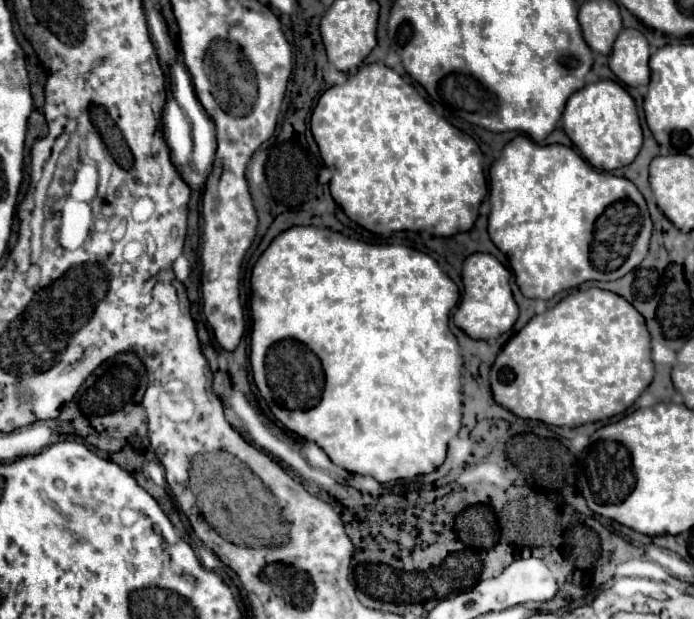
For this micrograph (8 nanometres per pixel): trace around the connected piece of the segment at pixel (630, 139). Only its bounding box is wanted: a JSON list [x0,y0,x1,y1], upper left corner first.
[562,81,642,171]

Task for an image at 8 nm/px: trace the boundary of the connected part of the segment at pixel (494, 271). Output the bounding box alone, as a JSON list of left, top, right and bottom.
[454,253,518,339]

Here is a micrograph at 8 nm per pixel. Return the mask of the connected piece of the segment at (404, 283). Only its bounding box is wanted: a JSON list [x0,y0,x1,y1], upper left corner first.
[250,227,463,483]

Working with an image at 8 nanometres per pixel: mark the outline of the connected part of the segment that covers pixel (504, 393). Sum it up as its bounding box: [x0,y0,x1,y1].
[490,289,654,427]

